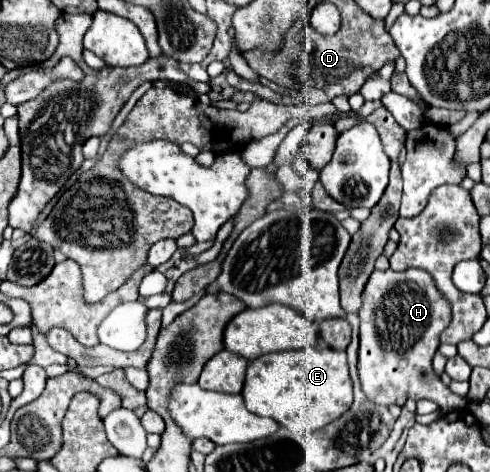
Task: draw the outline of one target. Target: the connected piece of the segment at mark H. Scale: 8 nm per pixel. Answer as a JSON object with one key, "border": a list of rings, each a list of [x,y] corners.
{"border":[[[374,269],[364,287],[360,309],[358,375],[366,397],[384,407],[404,407],[408,399],[430,399],[436,401],[444,413],[464,409],[466,401],[452,395],[432,369],[432,357],[440,345],[440,333],[450,325],[450,319],[450,303],[438,291],[430,273],[422,269]]]}

